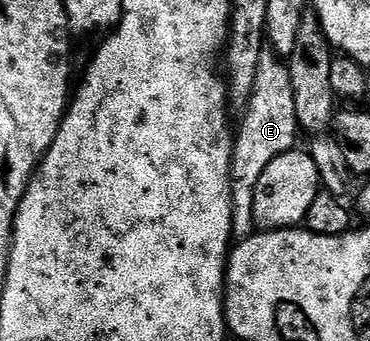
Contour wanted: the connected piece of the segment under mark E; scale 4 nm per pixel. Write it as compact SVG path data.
M264 47L258 58L258 74L254 82L252 99L246 105L248 113L234 136L232 146L232 235L237 241L245 240L257 231L254 222L254 186L262 178L266 166L282 154L297 147L296 107L294 106L294 86L290 82L287 63Z

